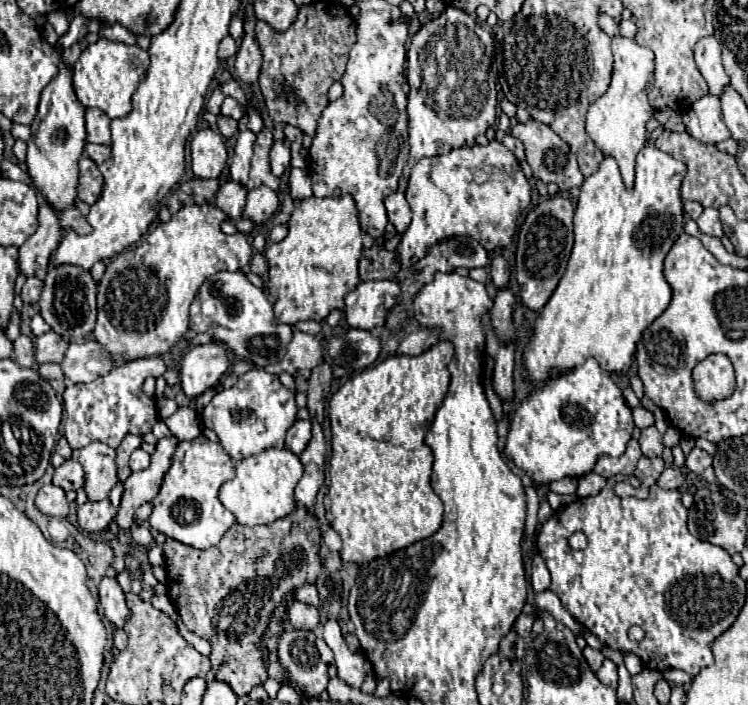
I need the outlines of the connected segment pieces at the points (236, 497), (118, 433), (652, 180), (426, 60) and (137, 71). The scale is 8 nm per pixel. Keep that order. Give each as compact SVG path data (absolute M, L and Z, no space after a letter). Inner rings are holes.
M269 447L259 455L251 455L235 463L235 479L227 481L219 489L221 503L237 517L241 525L271 525L273 521L293 513L293 491L303 475L303 465L291 449Z
M147 357L117 365L105 377L95 379L91 383L69 385L63 393L63 409L67 413L65 439L69 441L71 449L81 449L93 441L101 441L115 449L127 433L143 435L151 431L159 419L157 407L141 391L141 385L145 377L159 377L163 373L165 363L159 357Z
M645 143L637 155L635 183L631 189L625 187L613 157L605 157L599 169L583 181L574 212L574 245L567 271L539 313L535 335L523 355L523 375L529 381L541 383L541 379L549 379L549 375L557 375L557 371L569 371L569 367L585 363L587 357L595 357L609 373L625 373L631 367L635 345L643 331L671 303L671 287L663 277L663 259L683 233L681 183L685 173L687 165L683 161L677 161L671 153L657 149L653 143Z
M447 7L437 19L423 23L423 27L413 35L409 51L407 51L407 81L411 85L408 94L408 142L411 145L409 161L403 167L403 175L399 179L399 189L405 193L409 171L423 157L443 155L455 147L471 147L475 145L475 137L485 133L497 119L496 83L487 85L487 71L491 67L495 41L487 29L483 29L471 15L457 7Z
M99 39L97 43L85 47L81 57L73 65L73 87L83 107L97 107L105 111L111 119L127 117L133 109L131 97L137 91L139 83L145 79L147 69L149 53L143 51L141 47Z

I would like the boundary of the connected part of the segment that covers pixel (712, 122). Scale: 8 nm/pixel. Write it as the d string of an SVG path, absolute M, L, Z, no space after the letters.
M705 95L693 103L691 109L683 113L683 123L691 137L707 145L717 145L731 137L729 129L723 123L721 101L713 95Z

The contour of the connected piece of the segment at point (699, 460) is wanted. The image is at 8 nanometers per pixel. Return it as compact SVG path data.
M693 447L693 451L687 455L685 465L695 473L695 475L703 475L703 471L711 465L711 455L707 455L703 449Z

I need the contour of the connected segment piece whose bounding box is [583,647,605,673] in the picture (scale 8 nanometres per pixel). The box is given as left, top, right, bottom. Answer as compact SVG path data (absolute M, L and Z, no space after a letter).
M585 647L583 649L583 655L585 655L585 659L587 659L587 663L589 663L589 667L591 667L591 671L595 673L599 667L601 667L601 663L603 663L603 655L601 655L601 651L595 651L595 649L591 649L591 647Z

